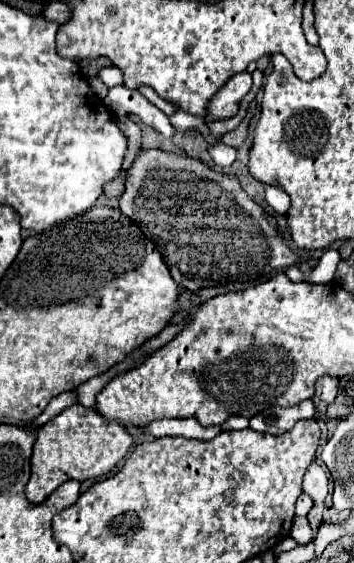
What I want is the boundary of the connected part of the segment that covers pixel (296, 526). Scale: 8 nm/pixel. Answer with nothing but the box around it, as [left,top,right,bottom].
[291,516,311,544]

